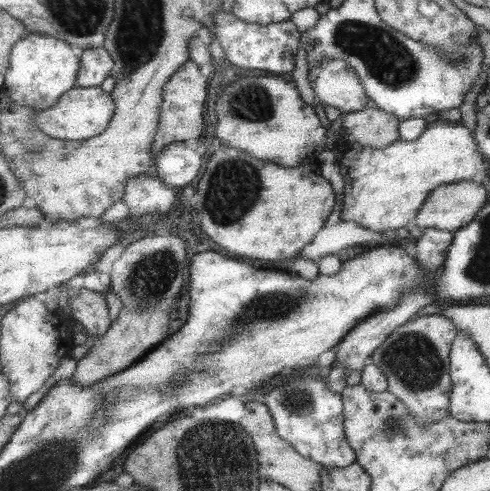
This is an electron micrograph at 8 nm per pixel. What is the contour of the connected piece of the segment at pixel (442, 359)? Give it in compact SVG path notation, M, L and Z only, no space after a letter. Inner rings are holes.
M444 314L425 315L396 328L372 356L372 362L389 380L388 391L409 407L421 425L441 421L451 414L451 351L459 333L457 324Z

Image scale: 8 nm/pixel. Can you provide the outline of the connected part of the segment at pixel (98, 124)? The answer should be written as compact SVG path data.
M75 86L71 91L66 92L55 106L37 111L35 118L33 118L33 125L37 125L41 131L53 138L82 142L107 131L115 116L116 104L111 93L105 92L100 87Z

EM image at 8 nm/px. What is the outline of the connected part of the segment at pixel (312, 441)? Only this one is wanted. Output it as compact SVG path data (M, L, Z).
M303 374L266 394L279 434L303 456L327 468L347 468L357 463L357 453L345 434L344 396L329 389L324 378Z

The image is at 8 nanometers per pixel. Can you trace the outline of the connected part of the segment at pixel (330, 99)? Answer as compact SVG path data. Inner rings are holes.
M346 60L321 61L309 70L308 80L315 96L326 106L333 106L343 114L373 107L357 72Z

